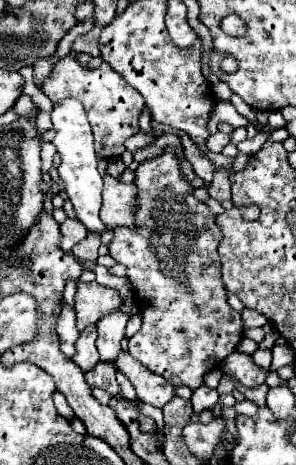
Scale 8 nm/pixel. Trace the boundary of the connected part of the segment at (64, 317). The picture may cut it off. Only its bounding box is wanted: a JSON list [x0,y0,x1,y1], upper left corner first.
[57,302,79,358]

